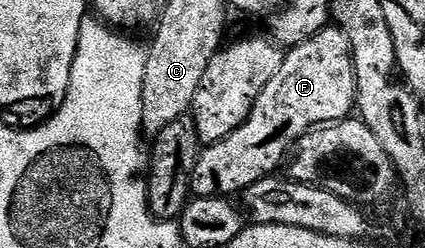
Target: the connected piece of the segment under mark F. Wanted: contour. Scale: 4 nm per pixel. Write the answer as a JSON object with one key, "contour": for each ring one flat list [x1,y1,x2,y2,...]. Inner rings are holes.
{"contour":[[338,27,322,29,305,43,294,46,284,56,281,71,273,75,273,79,261,91,249,119,233,131,225,139,206,146,197,159,197,167,193,171,191,192,195,197,231,197,242,194,253,183,263,177,270,177,276,172,279,164,288,160,295,144,311,129,320,125,330,125,337,121,348,120,356,108,355,95,358,92,355,78,355,60,349,43,349,35]]}

